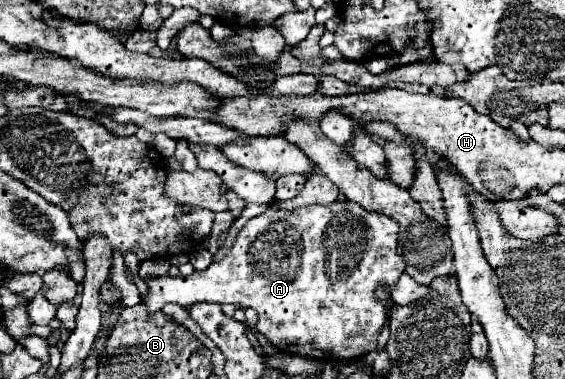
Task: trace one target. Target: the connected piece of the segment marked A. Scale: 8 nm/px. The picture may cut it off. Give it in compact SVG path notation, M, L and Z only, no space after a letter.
M335 201L327 207L311 205L311 207L301 207L301 209L295 209L295 211L267 209L263 215L249 219L245 223L245 227L237 233L237 237L233 241L233 247L227 251L227 255L221 261L213 261L205 271L193 271L189 277L183 277L183 275L177 275L177 277L171 277L171 275L147 277L145 283L147 283L149 293L143 299L143 303L147 305L147 313L161 311L165 303L177 303L185 309L189 309L195 303L219 303L219 305L233 303L237 307L251 307L259 315L259 325L257 325L259 333L263 333L271 341L271 345L277 347L281 353L293 353L293 355L303 355L303 357L313 357L313 359L319 359L319 357L357 359L357 357L377 349L377 337L379 337L381 327L385 325L385 307L375 299L377 285L385 283L387 289L391 291L391 285L397 283L397 279L401 277L401 273L405 269L405 263L397 253L397 233L399 233L399 225L391 217L381 215L381 213L369 213L369 211L365 211L363 207L359 207L357 203L351 203L351 201L343 201L343 203Z

